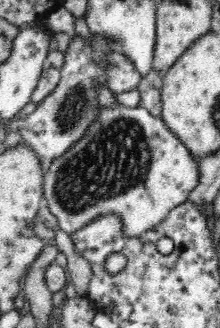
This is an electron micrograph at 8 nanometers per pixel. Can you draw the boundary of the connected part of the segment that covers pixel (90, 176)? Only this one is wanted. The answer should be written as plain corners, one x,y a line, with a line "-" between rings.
121,103
114,105
102,108
97,120
89,125
80,140
58,156
44,174
44,205
50,214
56,216
60,229
69,234
81,230
100,216
116,215
122,224
122,234
128,238
139,238
187,201
189,193
197,186
197,158
169,130
161,117
152,116
140,105
136,108
127,108

